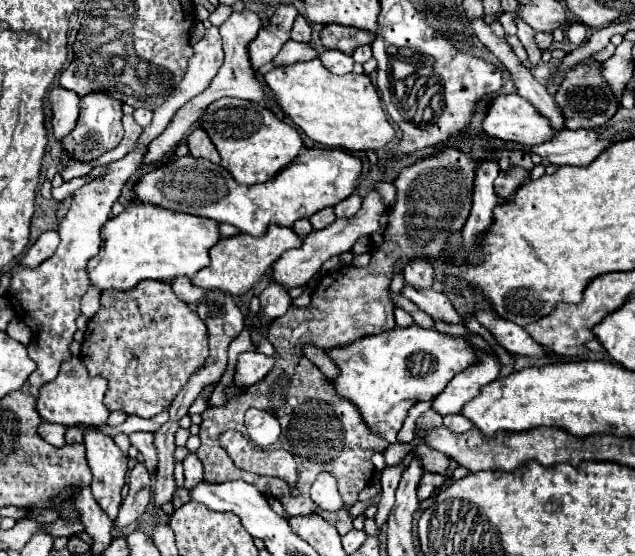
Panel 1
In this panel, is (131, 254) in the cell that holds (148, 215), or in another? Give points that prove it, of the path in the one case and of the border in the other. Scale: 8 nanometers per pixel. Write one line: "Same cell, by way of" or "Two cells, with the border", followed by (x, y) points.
Same cell, by way of (139, 220), (137, 239)

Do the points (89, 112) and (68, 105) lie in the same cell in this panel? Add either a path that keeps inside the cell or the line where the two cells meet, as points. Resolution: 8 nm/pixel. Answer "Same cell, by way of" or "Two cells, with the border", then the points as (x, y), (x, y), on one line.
Two cells, with the border (61, 142), (74, 130), (74, 127), (76, 126), (77, 118), (80, 112), (79, 104), (81, 98)

